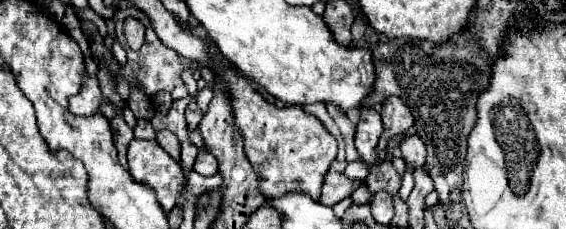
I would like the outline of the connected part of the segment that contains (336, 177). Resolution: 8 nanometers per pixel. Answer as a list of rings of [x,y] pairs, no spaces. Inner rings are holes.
[[[329,169],[325,175],[325,181],[323,181],[323,193],[321,193],[319,203],[331,207],[331,205],[339,203],[341,199],[349,197],[361,185],[363,185],[363,181],[351,181],[345,173]]]

